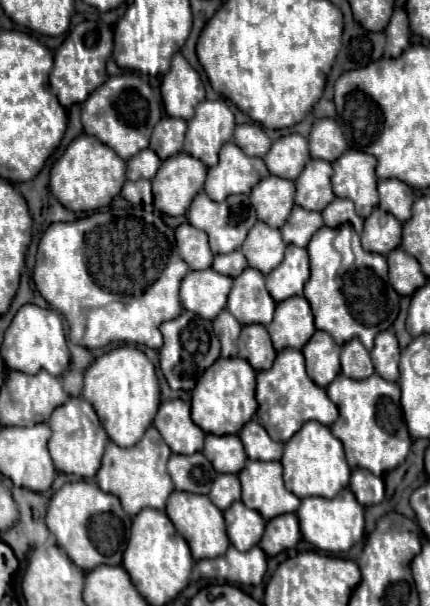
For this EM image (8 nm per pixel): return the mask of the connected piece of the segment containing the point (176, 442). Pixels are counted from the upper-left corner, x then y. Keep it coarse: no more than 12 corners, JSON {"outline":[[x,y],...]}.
{"outline":[[162,401],[154,427],[172,453],[202,451],[204,431],[190,405]]}

